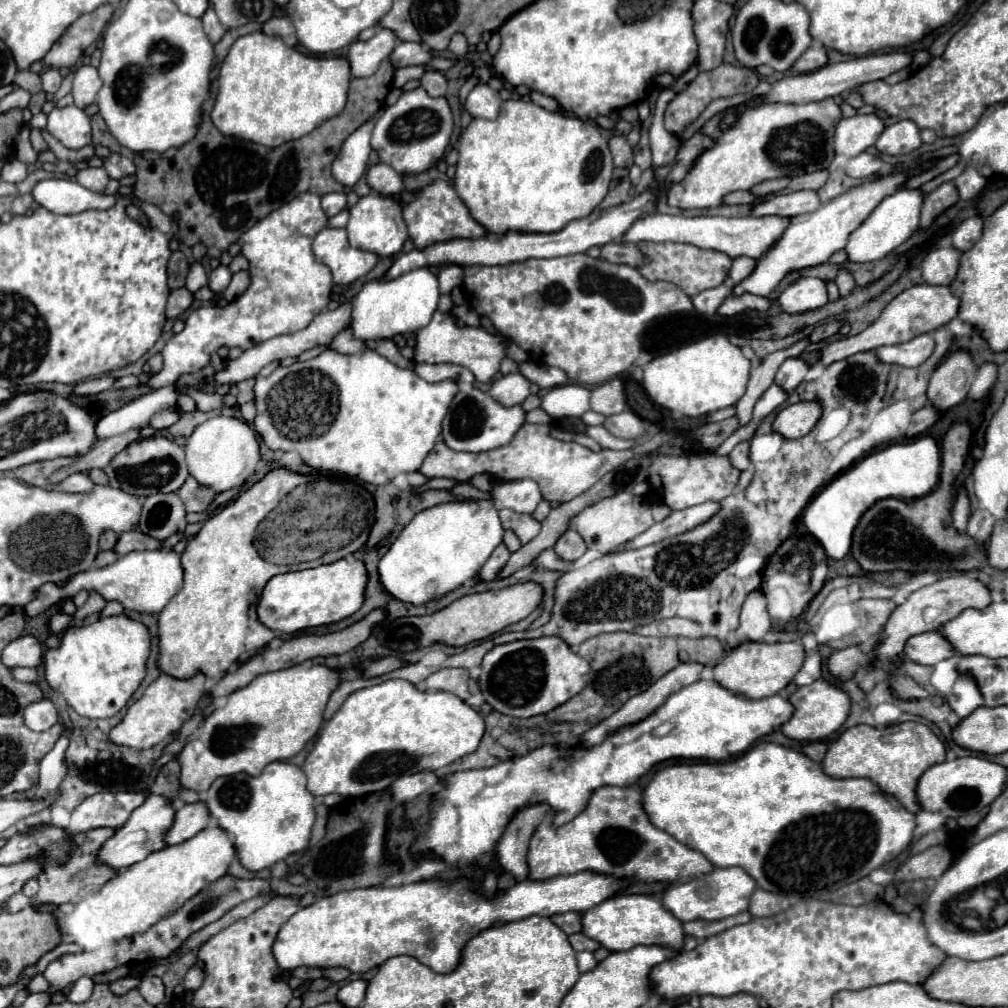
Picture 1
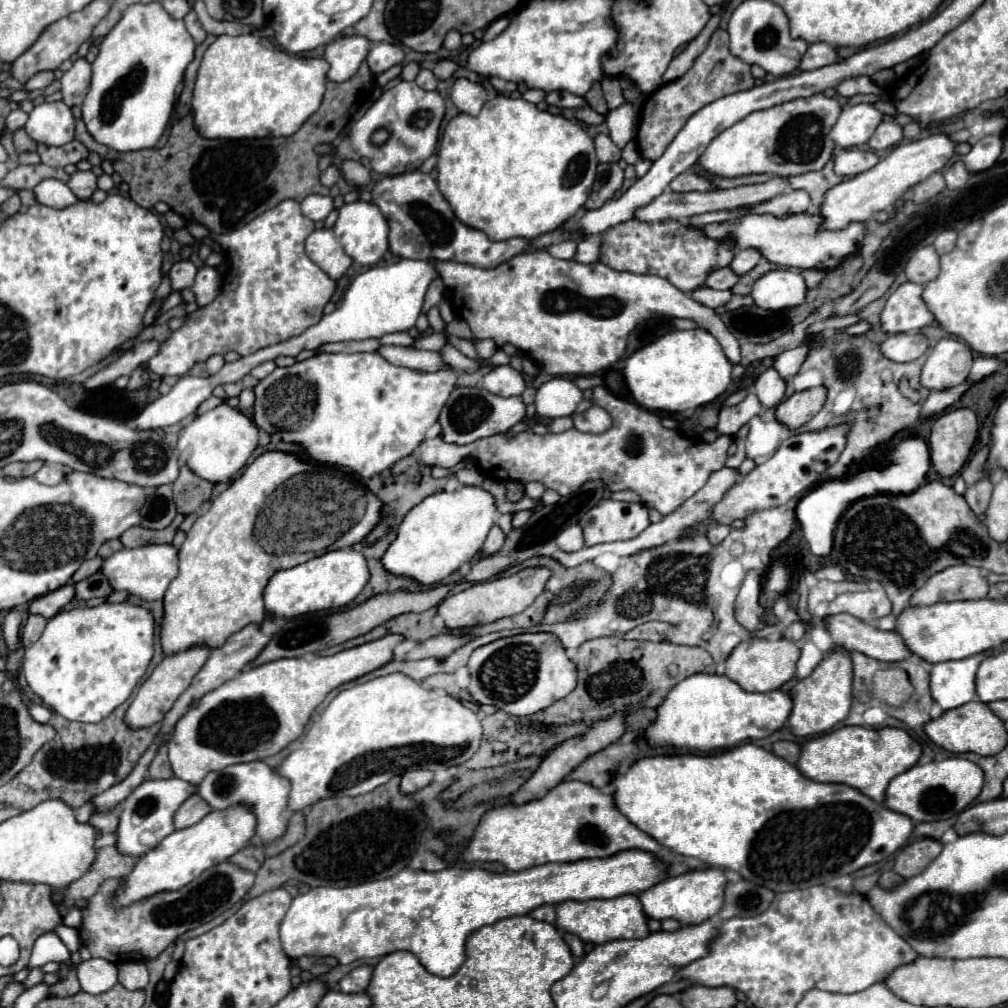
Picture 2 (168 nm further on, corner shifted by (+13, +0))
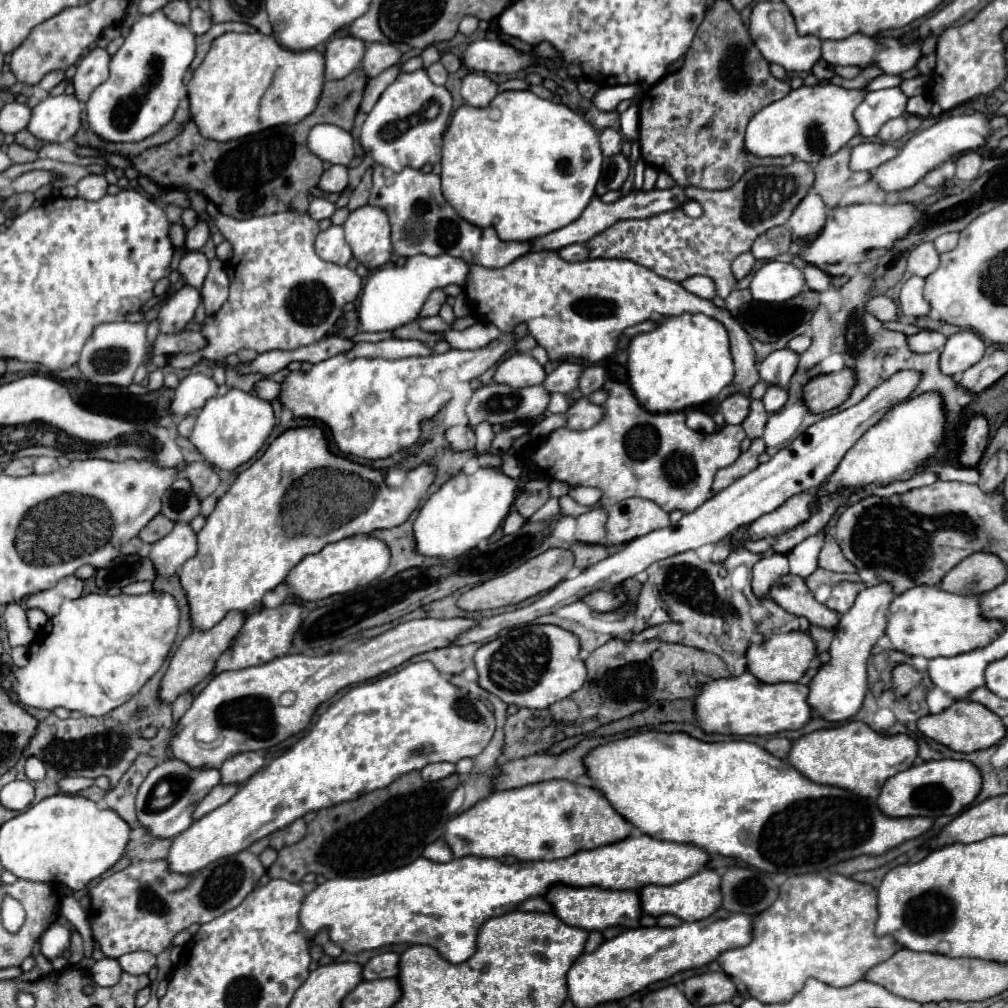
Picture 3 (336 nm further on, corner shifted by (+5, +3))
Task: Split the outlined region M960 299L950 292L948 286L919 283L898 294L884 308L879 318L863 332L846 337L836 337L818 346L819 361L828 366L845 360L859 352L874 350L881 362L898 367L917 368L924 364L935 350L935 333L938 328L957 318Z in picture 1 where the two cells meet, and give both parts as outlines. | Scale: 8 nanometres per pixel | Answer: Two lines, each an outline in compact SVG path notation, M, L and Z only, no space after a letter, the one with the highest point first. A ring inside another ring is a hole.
M919 283L901 294L898 294L884 308L879 318L867 326L863 332L846 337L836 337L834 340L823 342L818 346L819 361L828 366L839 360L845 360L859 352L876 351L880 346L900 344L921 336L921 334L935 333L938 328L957 318L960 299L950 292L948 286L936 286Z
M933 333L921 334L916 338L900 344L880 346L876 349L876 355L886 364L898 365L898 367L917 368L924 364L935 350L935 338Z

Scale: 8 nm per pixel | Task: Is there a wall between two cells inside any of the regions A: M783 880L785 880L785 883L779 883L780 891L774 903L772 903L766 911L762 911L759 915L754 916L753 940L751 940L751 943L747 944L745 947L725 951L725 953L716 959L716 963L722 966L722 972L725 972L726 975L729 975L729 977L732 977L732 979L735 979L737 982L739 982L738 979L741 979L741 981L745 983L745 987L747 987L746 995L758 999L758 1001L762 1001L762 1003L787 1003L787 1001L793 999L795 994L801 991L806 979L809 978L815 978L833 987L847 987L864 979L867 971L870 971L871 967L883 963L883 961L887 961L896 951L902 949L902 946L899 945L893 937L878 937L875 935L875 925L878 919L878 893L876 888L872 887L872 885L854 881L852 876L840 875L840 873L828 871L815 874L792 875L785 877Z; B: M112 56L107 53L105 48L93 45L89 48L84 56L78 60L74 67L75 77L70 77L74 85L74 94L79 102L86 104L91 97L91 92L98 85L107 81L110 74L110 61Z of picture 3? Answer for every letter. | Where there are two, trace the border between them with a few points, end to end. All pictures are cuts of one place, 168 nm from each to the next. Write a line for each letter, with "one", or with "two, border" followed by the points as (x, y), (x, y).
A: one
B: one

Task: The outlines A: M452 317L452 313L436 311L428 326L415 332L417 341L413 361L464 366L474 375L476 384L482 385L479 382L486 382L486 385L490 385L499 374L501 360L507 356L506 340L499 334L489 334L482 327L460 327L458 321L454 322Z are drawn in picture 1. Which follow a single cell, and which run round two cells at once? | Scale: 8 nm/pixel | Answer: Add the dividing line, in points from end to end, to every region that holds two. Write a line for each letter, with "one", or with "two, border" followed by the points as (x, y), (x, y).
A: one

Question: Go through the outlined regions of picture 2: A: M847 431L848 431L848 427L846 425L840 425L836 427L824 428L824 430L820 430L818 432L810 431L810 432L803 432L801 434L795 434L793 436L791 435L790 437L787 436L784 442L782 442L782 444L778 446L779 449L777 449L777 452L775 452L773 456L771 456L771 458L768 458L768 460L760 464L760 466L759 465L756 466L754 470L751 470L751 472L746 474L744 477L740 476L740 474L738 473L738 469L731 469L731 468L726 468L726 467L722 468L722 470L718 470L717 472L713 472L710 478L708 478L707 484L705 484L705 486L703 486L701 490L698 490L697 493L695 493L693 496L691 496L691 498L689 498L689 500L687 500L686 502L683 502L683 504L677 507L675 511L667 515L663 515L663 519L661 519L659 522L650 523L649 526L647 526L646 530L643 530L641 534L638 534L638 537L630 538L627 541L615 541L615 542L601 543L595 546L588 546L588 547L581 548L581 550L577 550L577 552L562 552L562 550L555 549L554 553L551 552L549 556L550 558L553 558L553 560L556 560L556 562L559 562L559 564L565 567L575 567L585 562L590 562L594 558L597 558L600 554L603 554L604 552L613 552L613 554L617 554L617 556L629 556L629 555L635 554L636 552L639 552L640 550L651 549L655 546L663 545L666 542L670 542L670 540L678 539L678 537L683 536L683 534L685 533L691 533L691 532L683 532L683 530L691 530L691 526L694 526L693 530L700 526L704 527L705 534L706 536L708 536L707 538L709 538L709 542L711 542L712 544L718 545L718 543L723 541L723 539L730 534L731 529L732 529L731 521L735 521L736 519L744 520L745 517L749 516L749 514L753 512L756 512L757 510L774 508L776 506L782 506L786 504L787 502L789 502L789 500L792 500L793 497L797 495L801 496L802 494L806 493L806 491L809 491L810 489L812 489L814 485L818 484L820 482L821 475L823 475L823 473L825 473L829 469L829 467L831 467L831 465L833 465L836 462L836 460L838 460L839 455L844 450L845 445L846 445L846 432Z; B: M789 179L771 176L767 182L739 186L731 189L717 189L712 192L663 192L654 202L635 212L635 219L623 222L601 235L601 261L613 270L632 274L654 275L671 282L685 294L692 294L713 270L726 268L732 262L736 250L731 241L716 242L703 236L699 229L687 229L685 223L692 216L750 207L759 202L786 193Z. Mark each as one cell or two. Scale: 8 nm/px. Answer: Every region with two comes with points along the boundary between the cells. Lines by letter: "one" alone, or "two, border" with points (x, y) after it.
A: two, border (741, 478), (711, 509), (711, 517), (714, 520), (730, 525)
B: two, border (635, 219), (648, 223), (674, 219), (684, 224)

